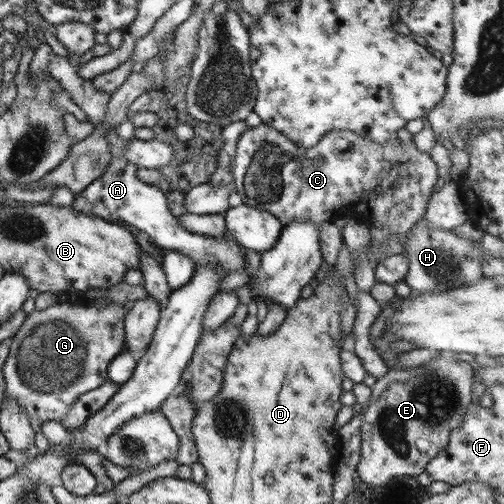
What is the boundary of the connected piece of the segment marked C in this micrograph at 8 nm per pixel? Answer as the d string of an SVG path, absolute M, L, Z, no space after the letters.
M262 123L246 128L239 135L229 171L231 185L241 197L242 204L269 212L283 227L294 220L321 223L341 217L358 218L366 224L391 229L399 236L403 236L414 222L423 219L427 199L438 176L436 164L427 153L417 150L412 137L407 145L401 144L395 136L379 144L351 131L330 130L315 146L300 150L278 130Z

